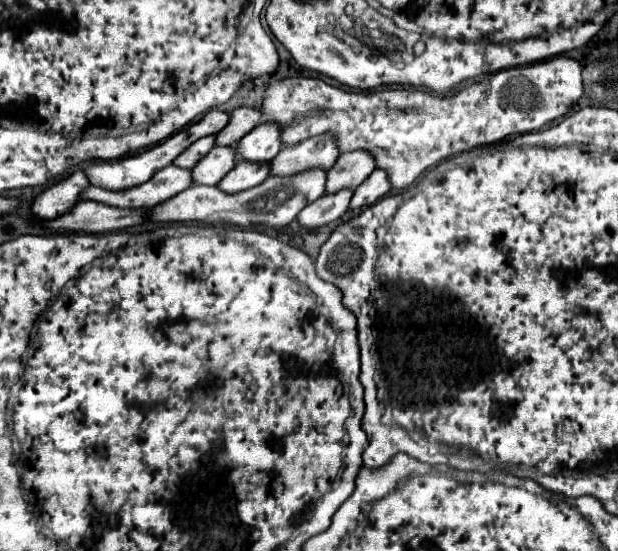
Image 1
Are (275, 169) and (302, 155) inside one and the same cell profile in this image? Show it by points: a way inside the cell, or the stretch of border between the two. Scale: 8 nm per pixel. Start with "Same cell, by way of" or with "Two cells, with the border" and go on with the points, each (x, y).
Same cell, by way of (293, 166)

